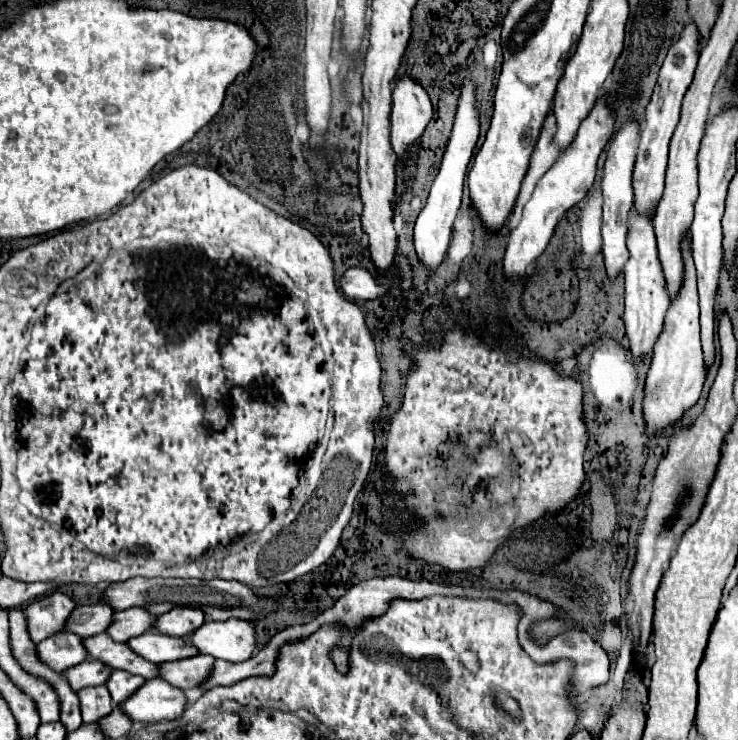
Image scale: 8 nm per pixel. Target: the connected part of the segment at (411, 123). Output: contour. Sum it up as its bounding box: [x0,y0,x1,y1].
[391,78,433,168]

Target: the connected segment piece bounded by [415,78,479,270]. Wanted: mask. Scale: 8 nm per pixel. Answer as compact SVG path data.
M465 78L463 86L461 86L461 96L459 96L459 104L457 104L455 122L453 122L453 132L451 132L451 138L445 146L441 168L433 180L427 204L415 222L415 248L417 248L419 260L431 270L435 270L447 254L447 248L451 242L453 220L455 220L457 210L461 206L465 172L467 172L467 166L471 162L477 138L479 138L479 112L477 112L477 98L475 98L475 82L471 78Z

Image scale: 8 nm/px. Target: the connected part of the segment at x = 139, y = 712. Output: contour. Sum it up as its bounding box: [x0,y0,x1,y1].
[121,678,187,722]

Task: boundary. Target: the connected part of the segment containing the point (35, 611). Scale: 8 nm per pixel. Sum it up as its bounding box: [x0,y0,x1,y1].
[25,592,77,642]

